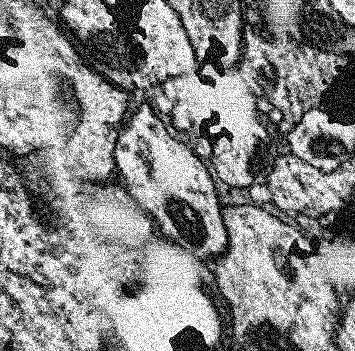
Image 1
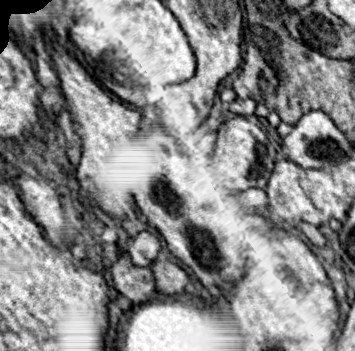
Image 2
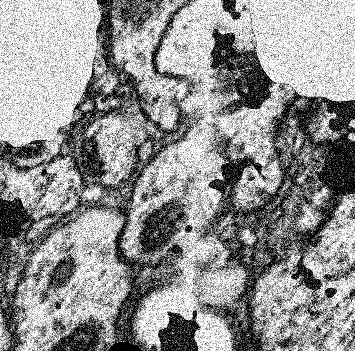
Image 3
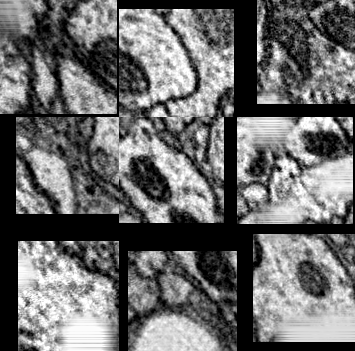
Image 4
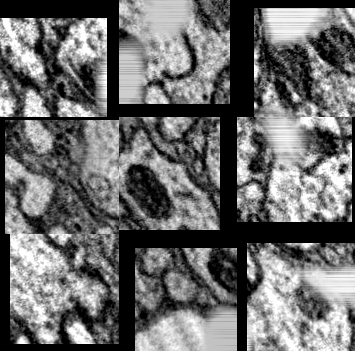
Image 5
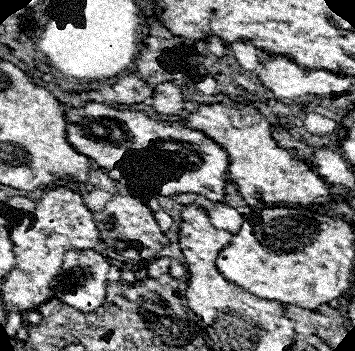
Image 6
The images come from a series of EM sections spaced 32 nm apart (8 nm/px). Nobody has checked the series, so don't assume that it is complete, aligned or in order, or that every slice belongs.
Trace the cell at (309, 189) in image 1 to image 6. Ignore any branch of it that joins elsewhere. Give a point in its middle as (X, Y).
(61, 221)

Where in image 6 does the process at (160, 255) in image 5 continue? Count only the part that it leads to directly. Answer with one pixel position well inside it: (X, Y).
(167, 99)

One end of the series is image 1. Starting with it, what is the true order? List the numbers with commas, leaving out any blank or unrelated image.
1, 3, 2, 4, 6, 5

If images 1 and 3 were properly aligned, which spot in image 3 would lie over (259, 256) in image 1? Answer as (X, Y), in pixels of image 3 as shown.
(91, 257)

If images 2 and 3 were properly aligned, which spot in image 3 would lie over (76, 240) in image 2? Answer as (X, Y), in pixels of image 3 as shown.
(282, 243)

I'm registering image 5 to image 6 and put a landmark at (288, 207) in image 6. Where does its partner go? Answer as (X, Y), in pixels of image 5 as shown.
(95, 103)

